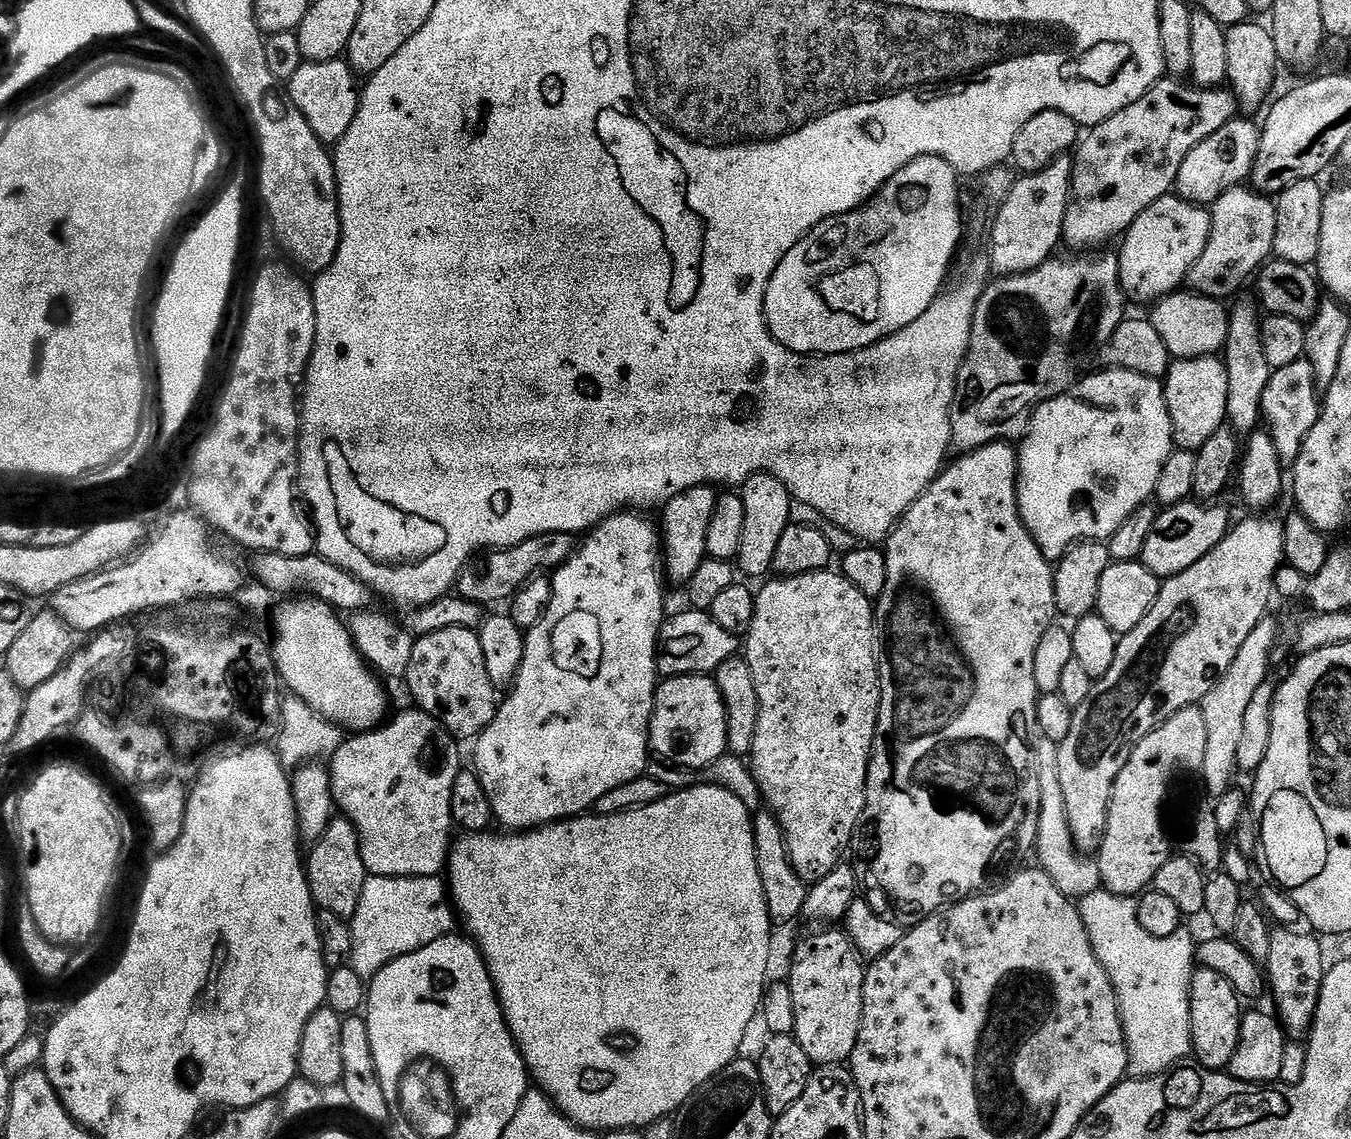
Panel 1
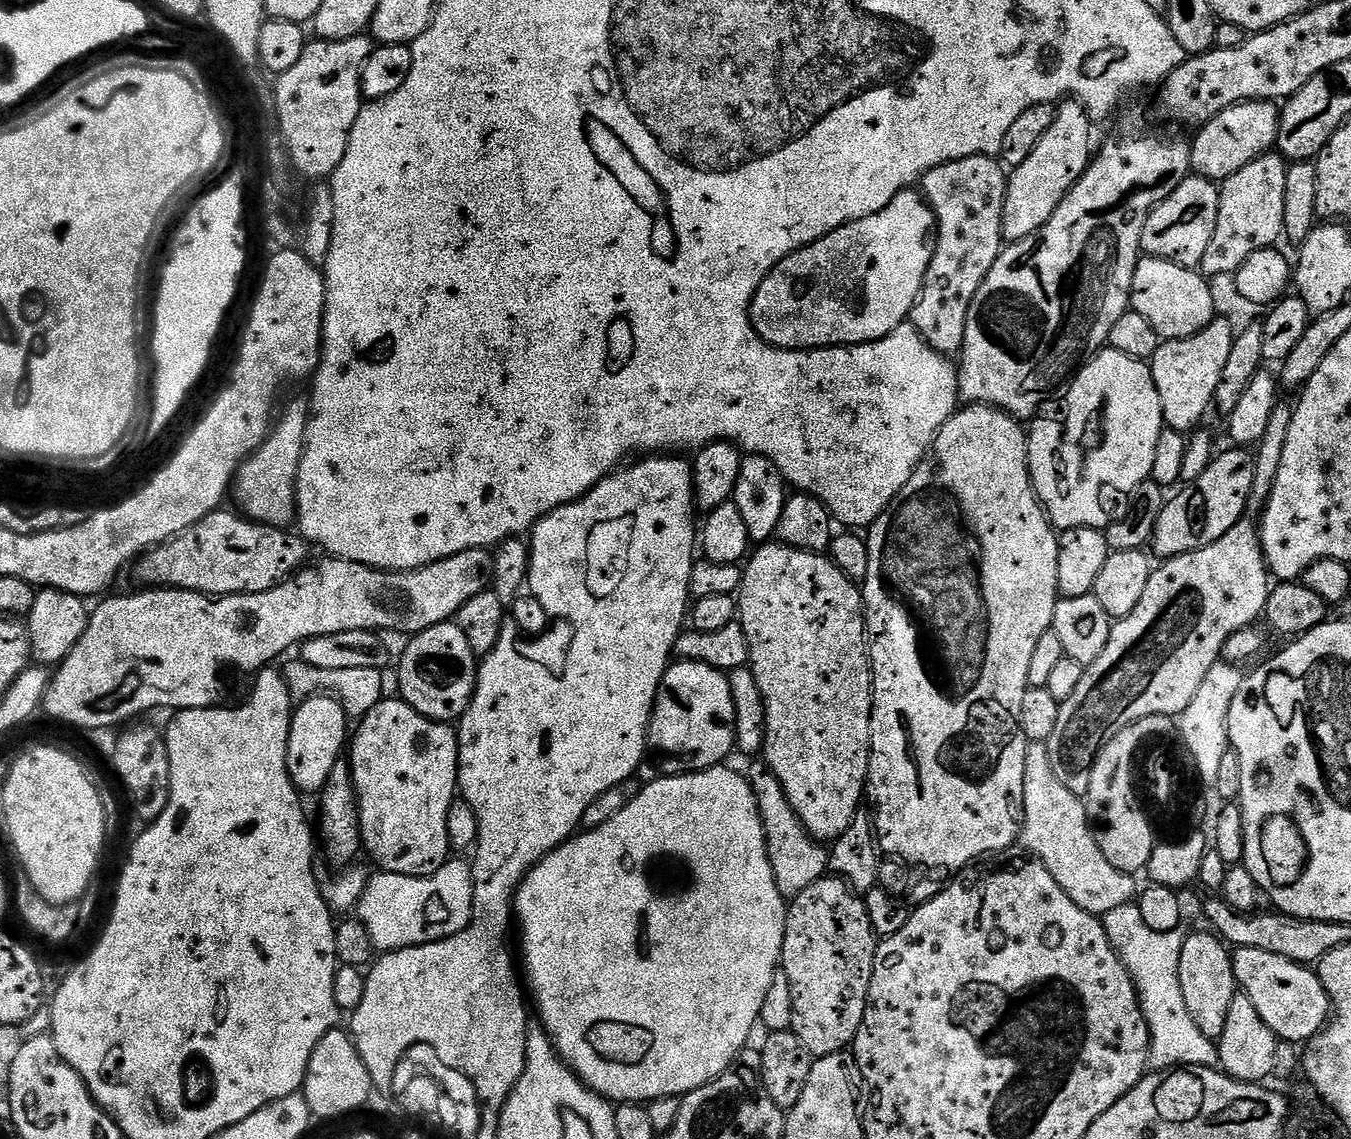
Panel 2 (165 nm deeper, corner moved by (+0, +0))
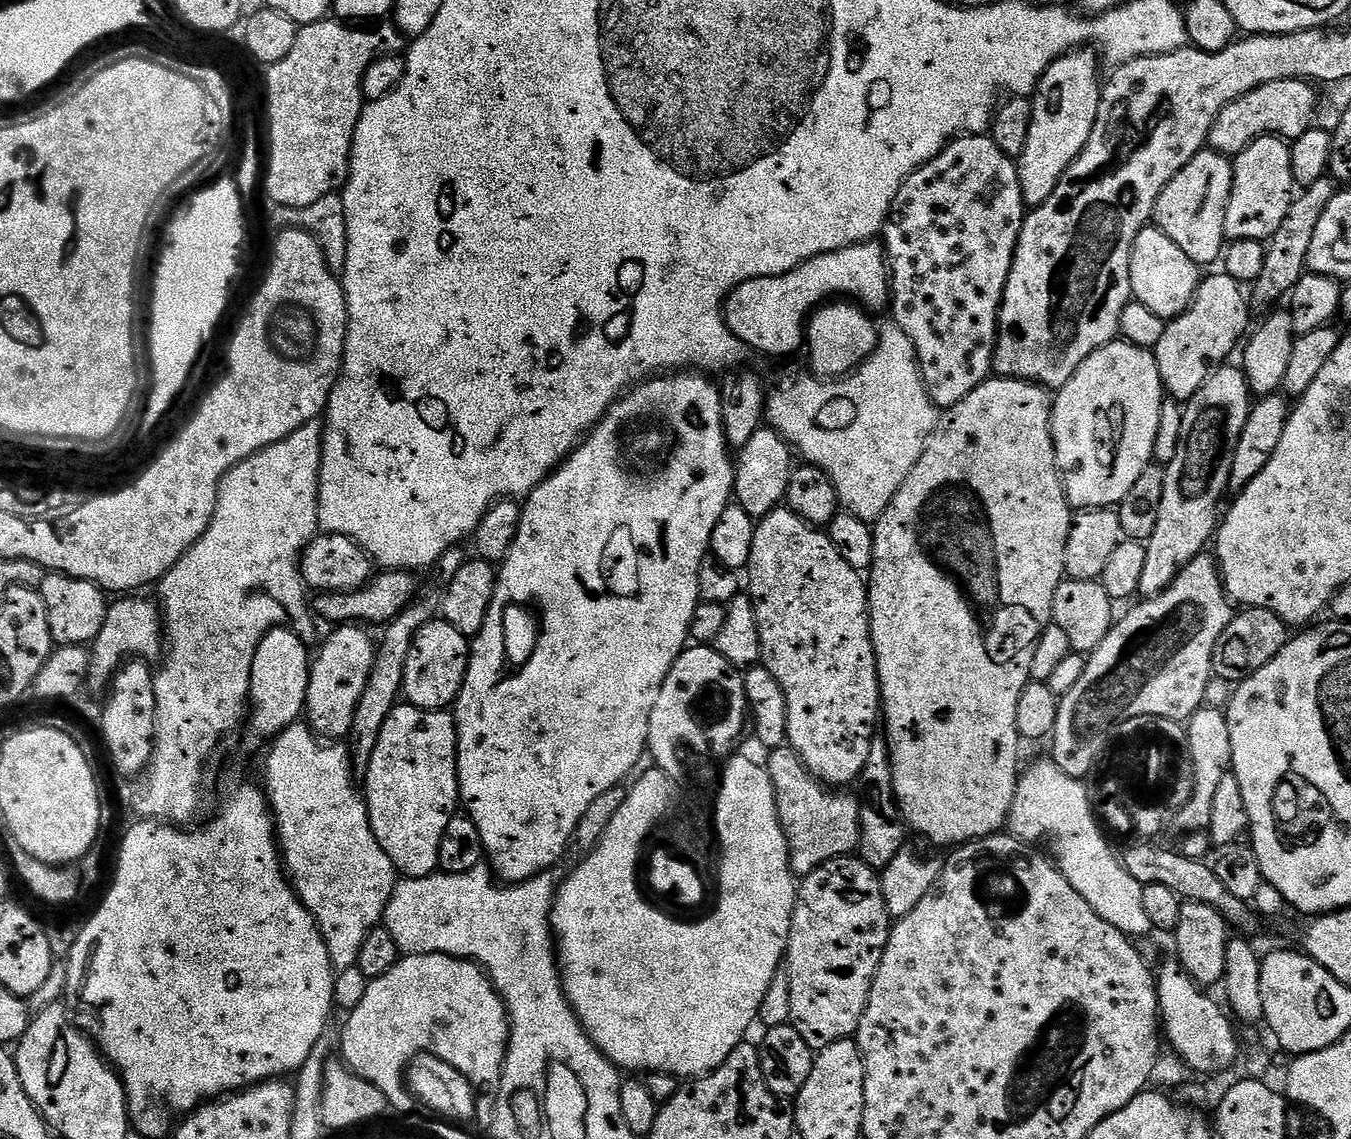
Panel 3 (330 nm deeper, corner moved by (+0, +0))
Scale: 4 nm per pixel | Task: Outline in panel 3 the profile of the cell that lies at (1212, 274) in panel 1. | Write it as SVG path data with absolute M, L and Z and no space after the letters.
M1263 136L1234 158L1232 165L1232 189L1226 206L1224 234L1229 241L1259 240L1267 242L1282 226L1286 210L1294 199L1291 147L1279 136Z

